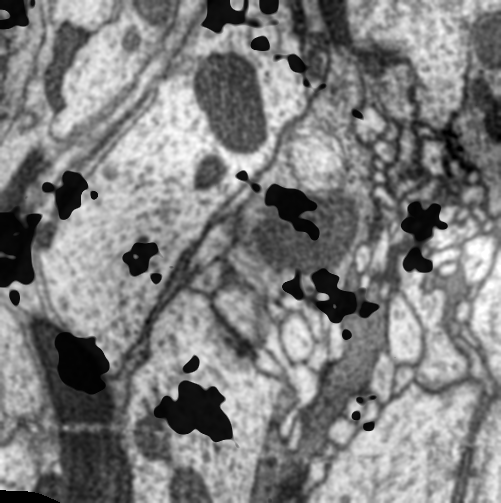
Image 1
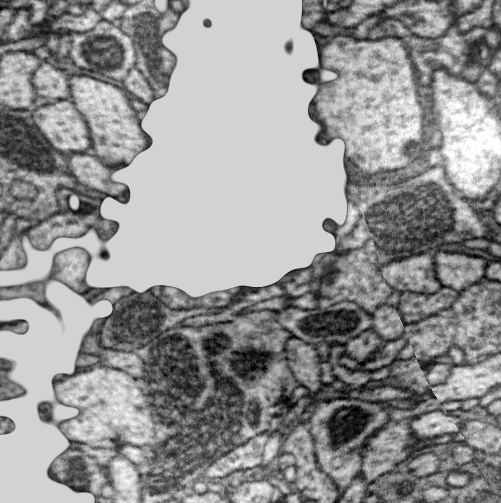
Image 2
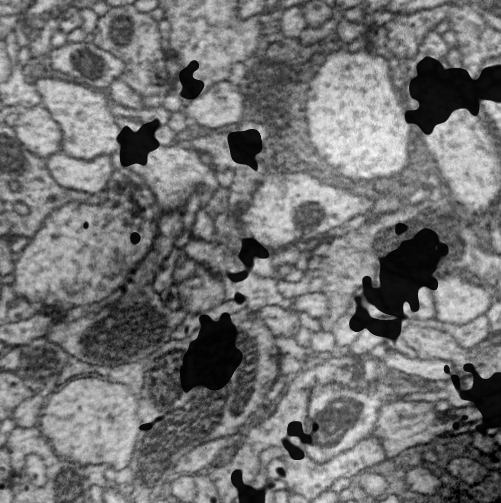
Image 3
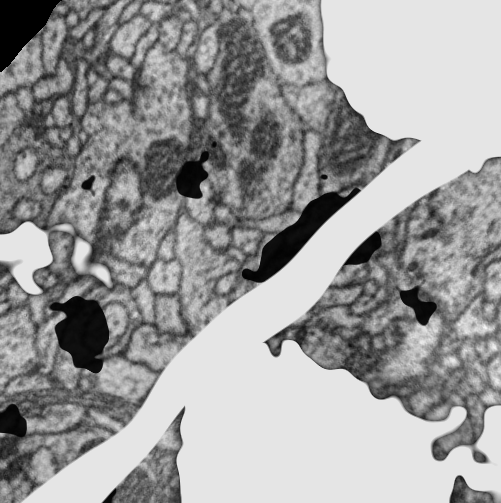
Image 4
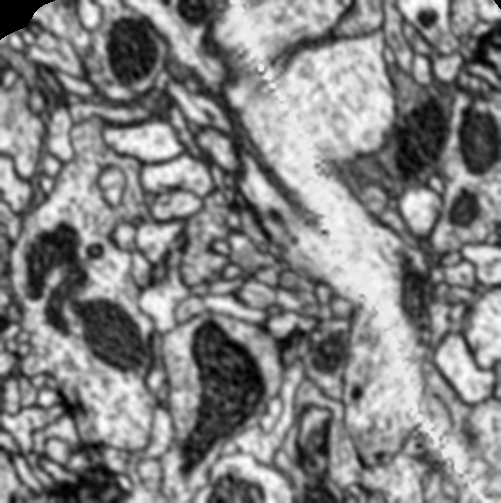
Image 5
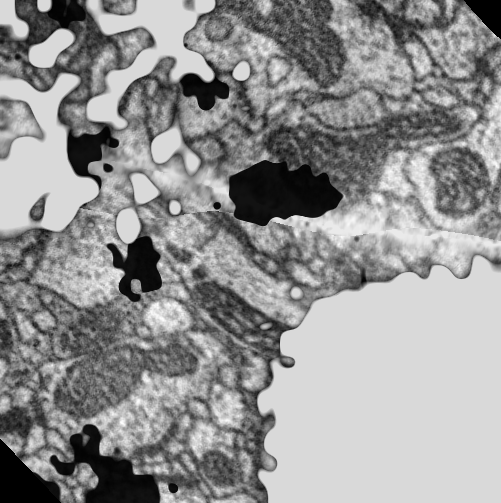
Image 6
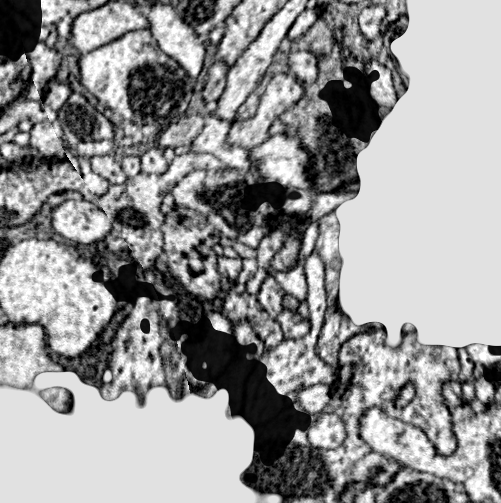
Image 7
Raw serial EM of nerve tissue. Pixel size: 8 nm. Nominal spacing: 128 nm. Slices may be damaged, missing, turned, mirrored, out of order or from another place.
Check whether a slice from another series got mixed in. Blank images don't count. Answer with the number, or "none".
1

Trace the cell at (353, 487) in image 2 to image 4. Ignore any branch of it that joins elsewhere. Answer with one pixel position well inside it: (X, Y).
(78, 103)

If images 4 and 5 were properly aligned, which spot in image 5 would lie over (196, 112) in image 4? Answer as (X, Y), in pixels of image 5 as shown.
(140, 399)

